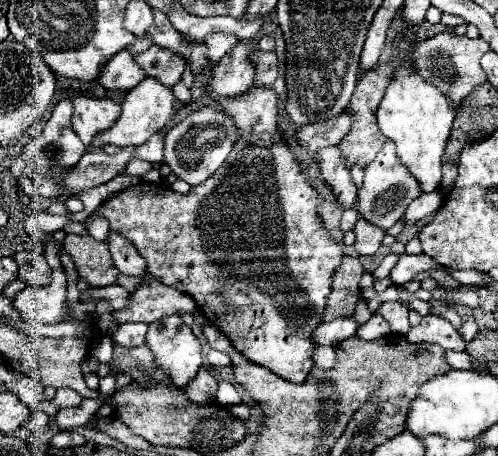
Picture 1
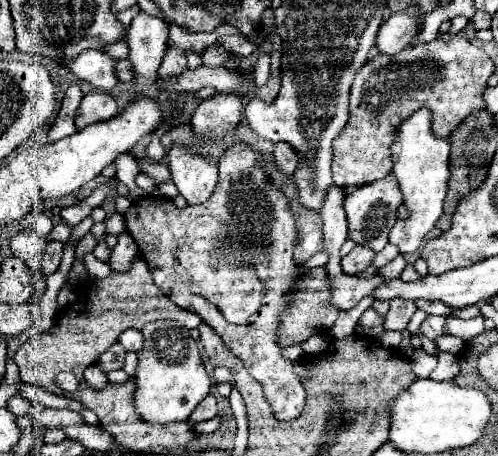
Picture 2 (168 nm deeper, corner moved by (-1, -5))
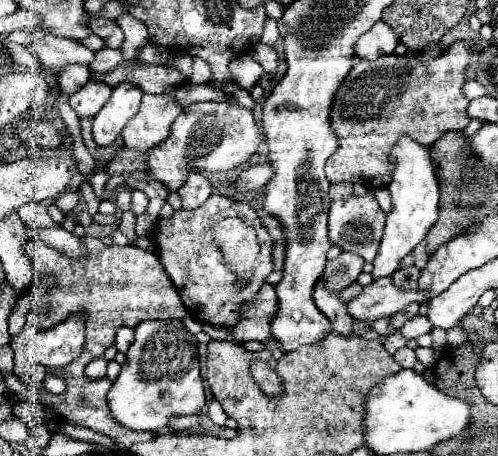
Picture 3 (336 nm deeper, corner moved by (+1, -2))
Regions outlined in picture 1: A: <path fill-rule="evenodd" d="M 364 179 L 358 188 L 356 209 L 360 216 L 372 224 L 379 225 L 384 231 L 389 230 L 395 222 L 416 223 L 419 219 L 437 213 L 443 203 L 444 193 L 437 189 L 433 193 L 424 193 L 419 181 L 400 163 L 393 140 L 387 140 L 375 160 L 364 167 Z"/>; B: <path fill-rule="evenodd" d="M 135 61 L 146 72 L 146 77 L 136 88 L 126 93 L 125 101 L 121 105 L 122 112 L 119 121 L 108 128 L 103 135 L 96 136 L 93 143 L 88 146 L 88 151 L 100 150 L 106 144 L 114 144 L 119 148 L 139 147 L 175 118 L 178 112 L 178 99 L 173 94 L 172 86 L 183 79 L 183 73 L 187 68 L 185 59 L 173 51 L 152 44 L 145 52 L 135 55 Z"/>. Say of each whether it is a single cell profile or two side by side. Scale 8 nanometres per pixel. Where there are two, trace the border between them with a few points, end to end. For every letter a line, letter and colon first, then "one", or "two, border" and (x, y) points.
A: two, border (423, 193), (406, 208), (402, 215), (402, 220)
B: two, border (146, 77), (153, 76), (164, 85), (171, 87)

